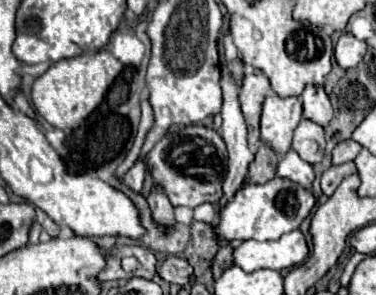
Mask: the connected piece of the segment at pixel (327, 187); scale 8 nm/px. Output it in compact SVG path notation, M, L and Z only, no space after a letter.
M350 161L350 163L344 163L344 165L338 165L338 167L330 167L330 169L326 169L324 175L322 175L322 179L320 179L322 193L324 193L326 197L330 197L330 195L336 191L336 187L340 185L340 181L342 181L344 177L352 175L354 171L356 171L356 167L354 167L352 161Z

